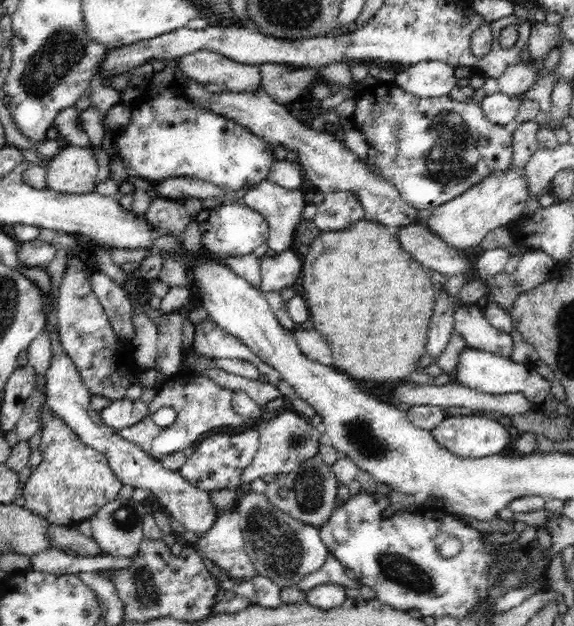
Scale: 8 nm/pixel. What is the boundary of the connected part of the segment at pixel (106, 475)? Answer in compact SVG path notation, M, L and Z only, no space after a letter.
M47 406L41 413L41 463L26 481L21 504L53 525L74 526L90 520L107 503L117 498L124 483L117 479L107 456L86 446L79 436Z

